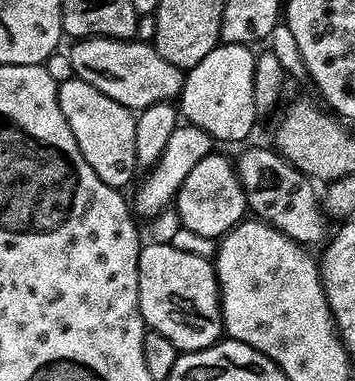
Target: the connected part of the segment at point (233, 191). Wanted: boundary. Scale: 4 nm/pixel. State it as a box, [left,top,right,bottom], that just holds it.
[175,151,247,239]

